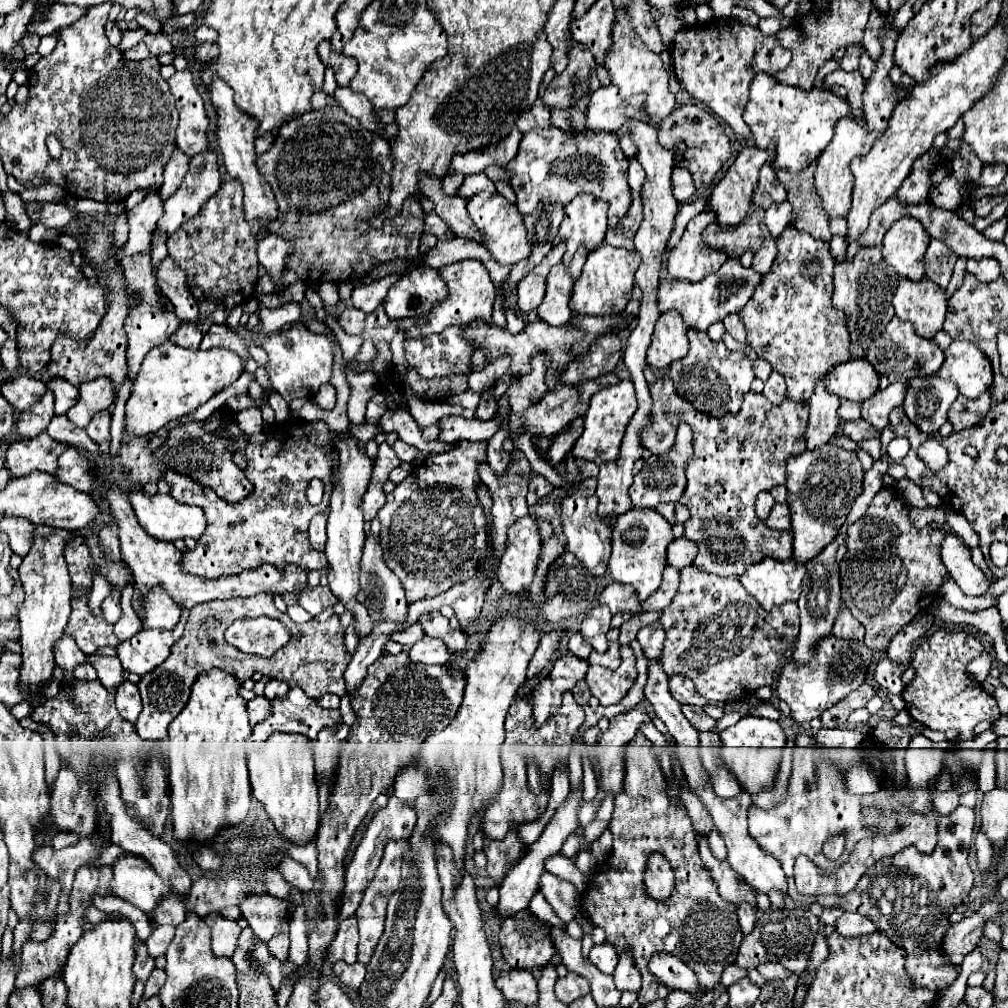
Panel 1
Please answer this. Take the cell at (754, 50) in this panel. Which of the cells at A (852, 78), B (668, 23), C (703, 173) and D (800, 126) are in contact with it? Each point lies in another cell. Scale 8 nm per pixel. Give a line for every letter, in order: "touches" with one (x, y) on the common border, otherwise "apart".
A: apart
B: touches (675, 36)
C: touches (712, 112)
D: touches (748, 99)

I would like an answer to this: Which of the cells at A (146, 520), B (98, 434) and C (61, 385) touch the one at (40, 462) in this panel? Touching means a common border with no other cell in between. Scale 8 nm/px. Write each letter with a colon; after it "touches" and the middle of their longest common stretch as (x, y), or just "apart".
A: apart
B: apart
C: apart

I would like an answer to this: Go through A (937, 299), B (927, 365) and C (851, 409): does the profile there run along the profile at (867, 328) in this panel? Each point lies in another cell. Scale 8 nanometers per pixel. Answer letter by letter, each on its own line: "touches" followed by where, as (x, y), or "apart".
A: touches (893, 296)
B: touches (880, 334)
C: apart

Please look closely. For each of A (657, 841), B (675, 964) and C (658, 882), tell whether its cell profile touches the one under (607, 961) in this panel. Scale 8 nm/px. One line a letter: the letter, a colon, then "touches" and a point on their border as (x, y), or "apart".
A: touches (613, 946)
B: apart
C: apart

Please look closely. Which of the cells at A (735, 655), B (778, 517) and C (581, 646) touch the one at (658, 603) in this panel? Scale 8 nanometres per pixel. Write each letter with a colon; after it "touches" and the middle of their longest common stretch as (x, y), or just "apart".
A: touches (675, 593)
B: apart
C: apart

